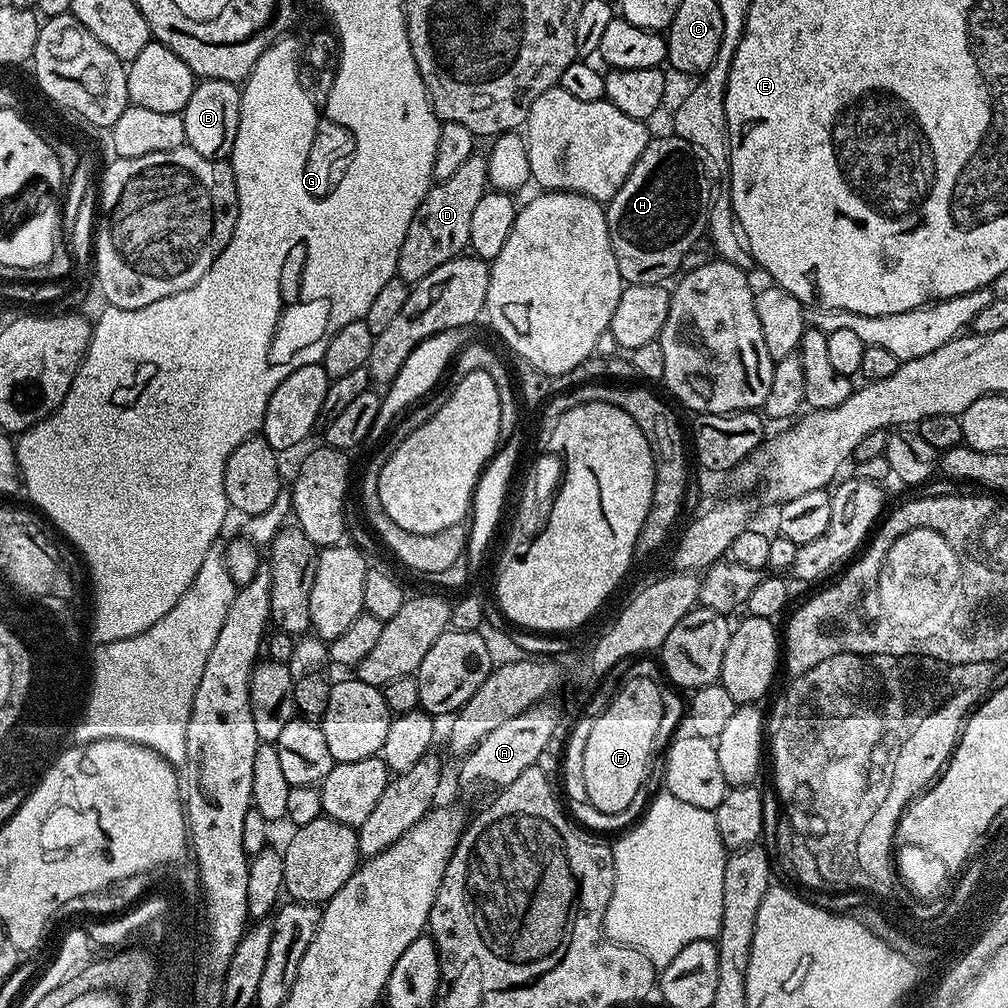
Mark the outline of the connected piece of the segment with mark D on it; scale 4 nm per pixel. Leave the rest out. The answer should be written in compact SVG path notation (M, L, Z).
M480 154L466 158L462 167L455 174L450 174L450 178L433 183L410 222L410 230L406 230L406 242L402 242L396 267L399 279L409 286L416 284L426 278L430 270L438 270L438 266L450 262L468 248L470 214L474 214L478 198L484 196L488 187L488 162Z

